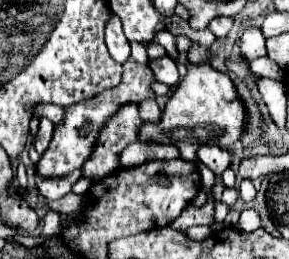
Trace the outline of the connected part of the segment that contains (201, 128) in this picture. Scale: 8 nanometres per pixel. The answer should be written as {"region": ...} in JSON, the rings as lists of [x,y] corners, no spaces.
{"region":[[[181,52],[179,55],[179,63],[186,65],[187,74],[186,78],[180,82],[180,86],[176,88],[176,92],[172,92],[166,110],[162,112],[162,120],[166,122],[166,126],[170,122],[178,122],[178,124],[186,124],[186,128],[190,128],[190,122],[196,122],[194,130],[196,138],[200,140],[200,144],[214,144],[220,148],[230,148],[236,140],[242,138],[244,134],[244,124],[246,122],[246,106],[244,100],[240,98],[240,94],[236,92],[234,82],[214,70],[210,64],[204,66],[196,66],[189,62],[186,52]]]}

